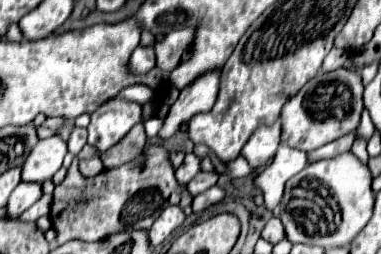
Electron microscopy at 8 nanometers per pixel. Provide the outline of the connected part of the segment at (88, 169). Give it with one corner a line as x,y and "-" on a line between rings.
91,157
87,161
79,161
79,171
85,175
85,177
95,177
97,173
103,171
103,163
99,157

